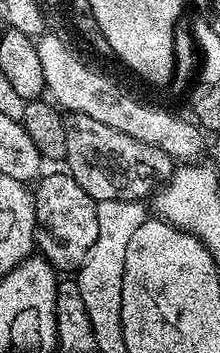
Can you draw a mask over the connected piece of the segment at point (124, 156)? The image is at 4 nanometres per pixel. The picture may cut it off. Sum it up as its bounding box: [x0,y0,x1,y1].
[64,114,174,202]

